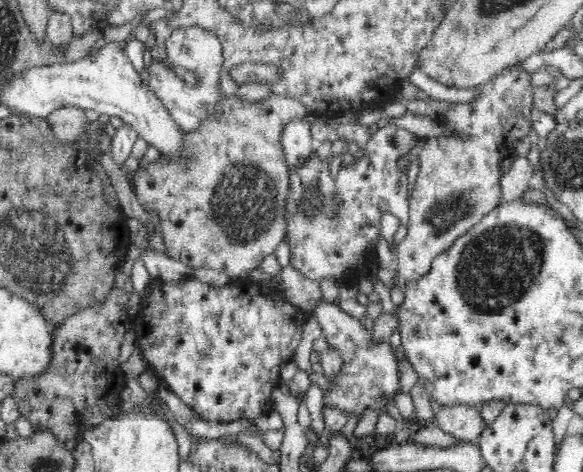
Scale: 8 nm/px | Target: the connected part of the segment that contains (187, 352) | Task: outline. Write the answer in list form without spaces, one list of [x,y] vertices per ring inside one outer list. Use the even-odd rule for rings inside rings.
[[[196,278],[180,282],[157,282],[152,281],[146,288],[145,295],[142,298],[143,308],[140,310],[142,319],[137,324],[139,330],[138,339],[140,346],[143,347],[143,355],[147,359],[150,371],[155,373],[159,380],[169,385],[179,398],[190,406],[202,419],[213,421],[214,423],[226,423],[232,420],[244,418],[259,418],[262,413],[266,413],[270,409],[272,392],[277,384],[280,383],[280,370],[285,362],[292,360],[295,349],[299,346],[299,342],[303,340],[303,330],[308,313],[300,311],[290,302],[280,299],[277,301],[275,294],[265,294],[259,286],[227,286],[227,288],[213,287],[205,282],[201,282]]]

